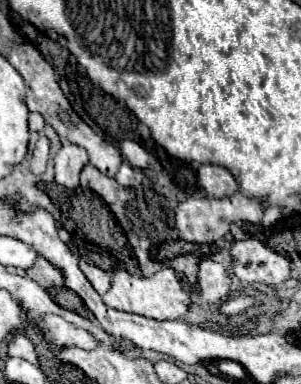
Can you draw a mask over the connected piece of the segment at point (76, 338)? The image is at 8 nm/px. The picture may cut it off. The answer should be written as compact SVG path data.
M44 314L42 316L44 328L40 328L40 334L52 348L64 348L64 346L76 346L84 350L94 350L98 346L96 338L88 334L84 328L72 326L64 318L56 314Z

